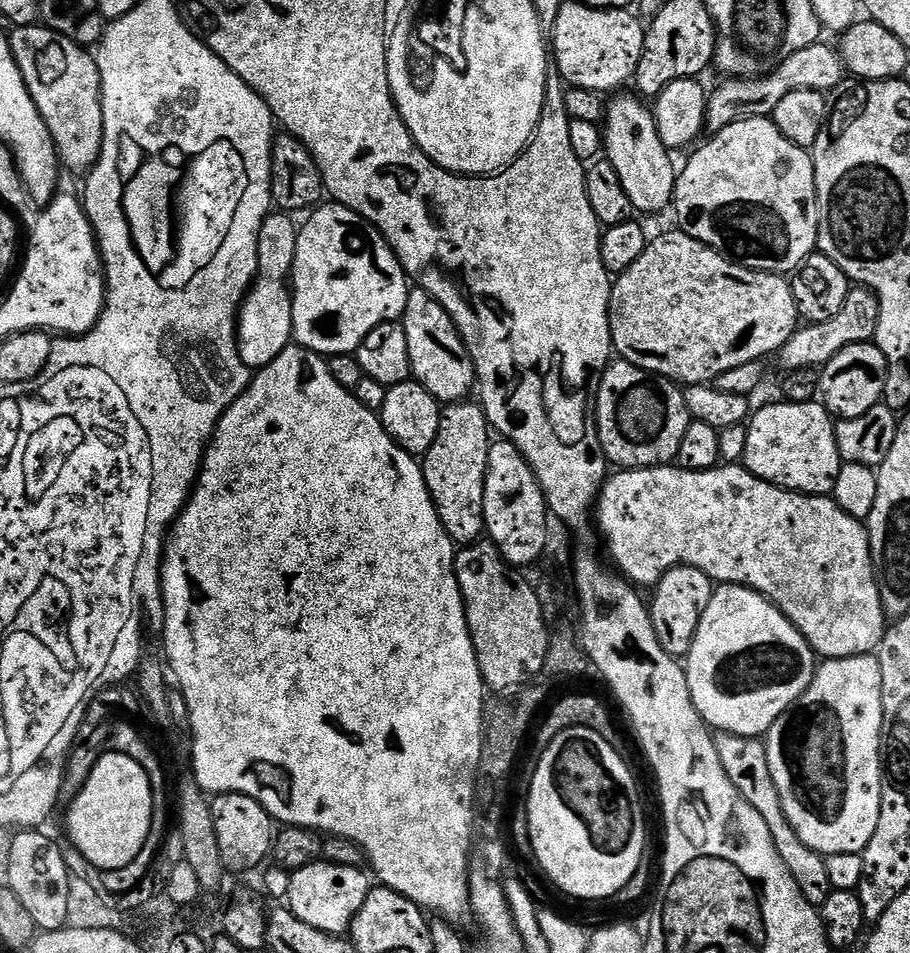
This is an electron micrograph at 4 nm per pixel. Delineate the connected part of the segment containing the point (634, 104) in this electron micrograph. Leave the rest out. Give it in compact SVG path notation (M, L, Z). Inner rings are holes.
M617 95L616 101L609 103L606 108L606 115L602 125L602 135L604 138L604 152L606 159L614 166L618 178L622 181L622 186L630 197L633 209L640 212L660 212L664 207L673 203L676 195L676 178L678 175L678 164L672 161L673 153L665 148L662 138L658 134L656 117L653 109L648 108L643 99L632 96Z

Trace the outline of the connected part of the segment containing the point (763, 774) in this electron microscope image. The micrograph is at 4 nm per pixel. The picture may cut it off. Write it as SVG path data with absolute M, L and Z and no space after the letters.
M722 732L716 736L716 749L718 758L722 758L722 766L738 786L738 794L762 814L766 826L770 826L770 838L774 838L774 846L778 846L778 854L782 862L786 862L786 870L794 874L794 882L798 882L798 890L806 898L806 902L817 906L826 902L834 891L830 882L830 874L826 874L826 859L821 853L816 852L790 826L790 818L786 818L786 810L782 810L782 798L778 794L778 786L774 786L774 774L770 774L770 758L768 757L768 745L763 739L754 736L739 736L730 732Z

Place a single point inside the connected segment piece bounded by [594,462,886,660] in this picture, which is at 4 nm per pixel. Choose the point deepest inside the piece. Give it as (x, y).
(812, 560)

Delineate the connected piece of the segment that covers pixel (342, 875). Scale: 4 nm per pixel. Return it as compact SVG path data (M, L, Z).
M317 862L307 864L295 869L290 878L290 890L286 897L287 907L306 926L314 926L314 930L329 932L331 936L340 936L351 929L358 910L362 910L362 902L366 902L369 892L374 884L369 873L364 868L354 866L342 866L341 864L330 864Z

